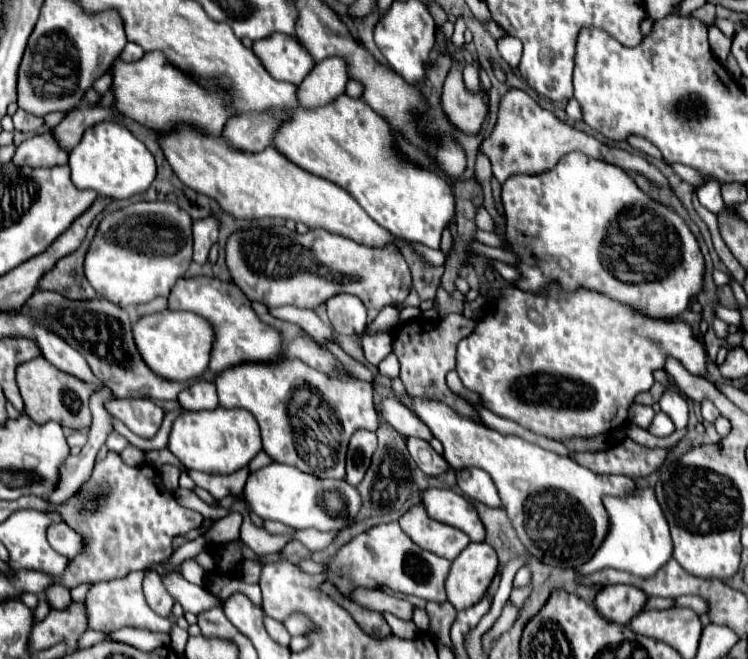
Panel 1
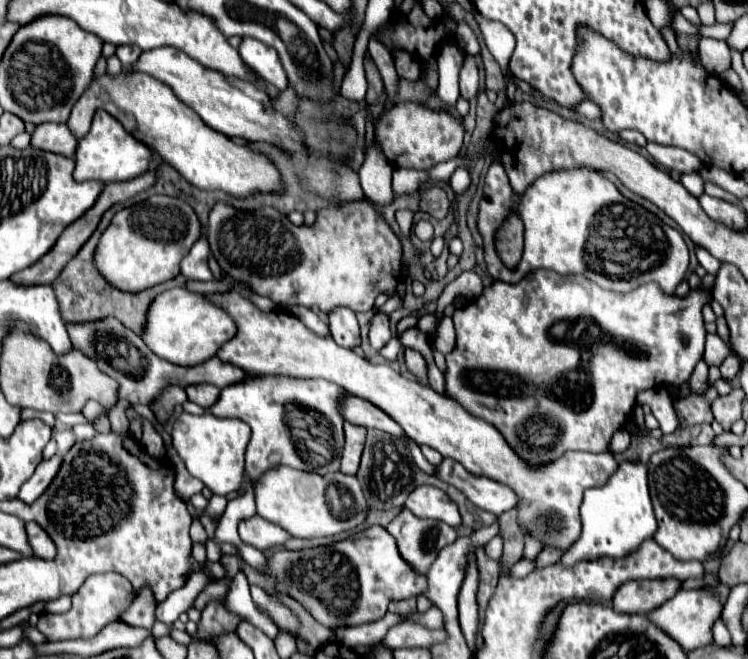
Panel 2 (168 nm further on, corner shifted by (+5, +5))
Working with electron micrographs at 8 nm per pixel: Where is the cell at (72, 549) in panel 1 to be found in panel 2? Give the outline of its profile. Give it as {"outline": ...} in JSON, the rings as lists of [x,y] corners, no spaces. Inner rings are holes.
{"outline":[[[28,522],[26,532],[28,532],[28,538],[30,538],[30,548],[34,550],[34,558],[52,560],[56,556],[54,542],[50,540],[50,536],[36,522]]]}

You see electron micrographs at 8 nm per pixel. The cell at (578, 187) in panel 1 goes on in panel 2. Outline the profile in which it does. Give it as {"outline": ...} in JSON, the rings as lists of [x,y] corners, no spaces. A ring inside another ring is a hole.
{"outline":[[[494,160],[488,168],[484,194],[480,200],[478,230],[484,240],[486,268],[488,268],[490,276],[496,280],[514,284],[514,282],[520,282],[528,272],[543,268],[554,270],[558,274],[584,274],[588,280],[596,282],[598,286],[612,290],[612,292],[620,292],[620,294],[630,292],[646,282],[658,282],[666,294],[674,294],[676,286],[682,282],[682,278],[688,270],[688,248],[686,248],[680,232],[666,226],[664,222],[660,222],[658,216],[644,210],[642,206],[626,200],[610,180],[606,180],[598,172],[586,170],[586,168],[544,174],[526,190],[522,200],[518,200],[516,206],[518,206],[518,212],[524,222],[524,256],[516,270],[508,270],[494,250],[494,234],[500,228],[500,224],[504,222],[504,218],[510,214],[510,208],[514,204],[516,204],[514,192],[506,178],[505,169],[500,161]]]}

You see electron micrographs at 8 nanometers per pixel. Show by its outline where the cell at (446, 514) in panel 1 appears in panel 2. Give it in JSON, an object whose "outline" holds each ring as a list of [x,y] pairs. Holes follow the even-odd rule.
{"outline":[[[418,486],[406,500],[406,508],[418,518],[442,520],[450,526],[460,526],[462,518],[456,504],[434,486]]]}

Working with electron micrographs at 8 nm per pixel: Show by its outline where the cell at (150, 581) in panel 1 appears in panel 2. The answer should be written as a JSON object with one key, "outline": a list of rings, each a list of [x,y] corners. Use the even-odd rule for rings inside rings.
{"outline":[[[144,588],[140,592],[140,596],[132,602],[132,606],[128,606],[118,620],[128,624],[128,626],[152,628],[152,624],[154,624],[154,610],[156,610],[156,604],[154,604],[152,592]]]}

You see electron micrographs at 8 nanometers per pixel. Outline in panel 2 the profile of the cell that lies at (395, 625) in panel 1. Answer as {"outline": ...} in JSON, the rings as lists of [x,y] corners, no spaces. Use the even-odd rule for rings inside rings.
{"outline":[[[372,526],[356,538],[312,550],[276,550],[266,558],[266,576],[274,578],[274,588],[300,602],[322,626],[336,630],[360,626],[382,618],[392,600],[418,596],[426,590],[426,578],[416,574],[398,554],[394,538],[382,528]],[[320,604],[334,618],[322,620]]]}

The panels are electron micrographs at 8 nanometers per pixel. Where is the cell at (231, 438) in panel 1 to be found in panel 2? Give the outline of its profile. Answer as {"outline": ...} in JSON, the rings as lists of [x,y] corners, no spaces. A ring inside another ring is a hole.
{"outline":[[[210,412],[204,416],[192,416],[182,414],[172,428],[172,442],[178,452],[178,456],[184,460],[188,472],[202,480],[206,488],[212,490],[212,494],[226,496],[230,492],[246,490],[252,492],[252,482],[244,474],[244,452],[250,442],[250,426],[242,420],[228,420],[228,418],[216,418]]]}

